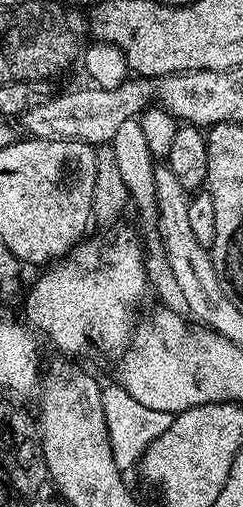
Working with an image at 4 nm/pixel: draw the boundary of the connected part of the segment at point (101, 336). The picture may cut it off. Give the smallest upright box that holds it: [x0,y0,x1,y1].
[26,228,148,354]

